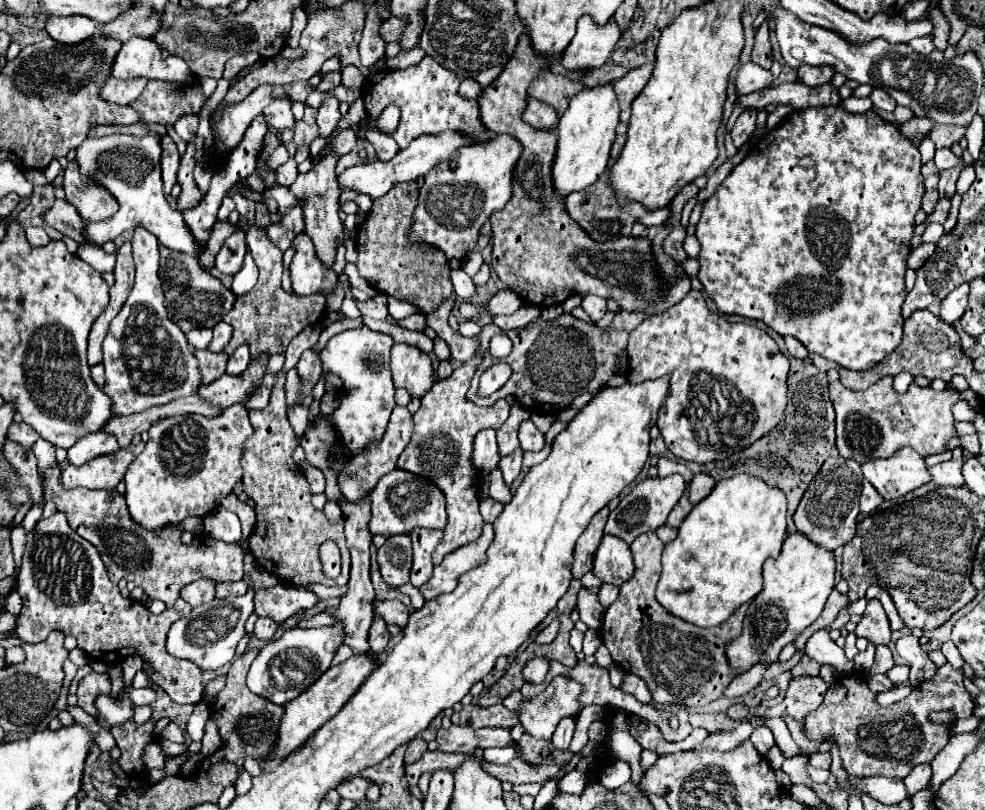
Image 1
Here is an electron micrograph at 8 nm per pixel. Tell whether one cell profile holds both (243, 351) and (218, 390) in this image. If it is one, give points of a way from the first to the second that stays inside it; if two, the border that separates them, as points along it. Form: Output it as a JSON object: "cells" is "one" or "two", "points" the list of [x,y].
{"cells":"two","points":[[225,373],[231,374],[232,376],[240,376],[241,373],[245,372],[245,369],[247,369],[247,367],[249,366],[250,360],[252,358]]}

